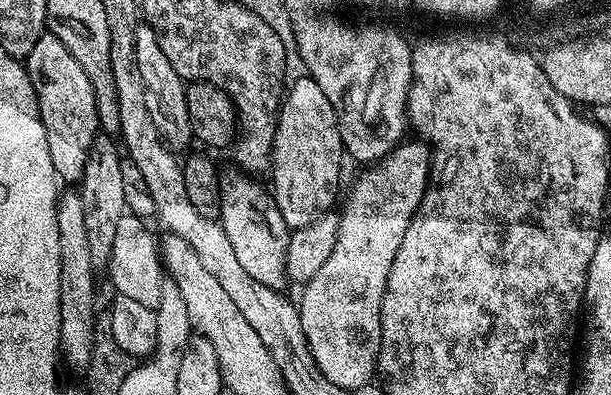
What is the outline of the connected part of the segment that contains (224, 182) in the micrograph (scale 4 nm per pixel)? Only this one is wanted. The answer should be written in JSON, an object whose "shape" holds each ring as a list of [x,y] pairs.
{"shape":[[[240,170],[221,177],[221,215],[219,223],[227,234],[227,239],[235,249],[235,255],[243,270],[255,278],[255,282],[263,282],[263,286],[284,289],[287,284],[285,275],[285,256],[289,252],[290,228],[283,222],[283,214],[279,214],[279,206],[272,195],[260,184],[260,179]]]}

